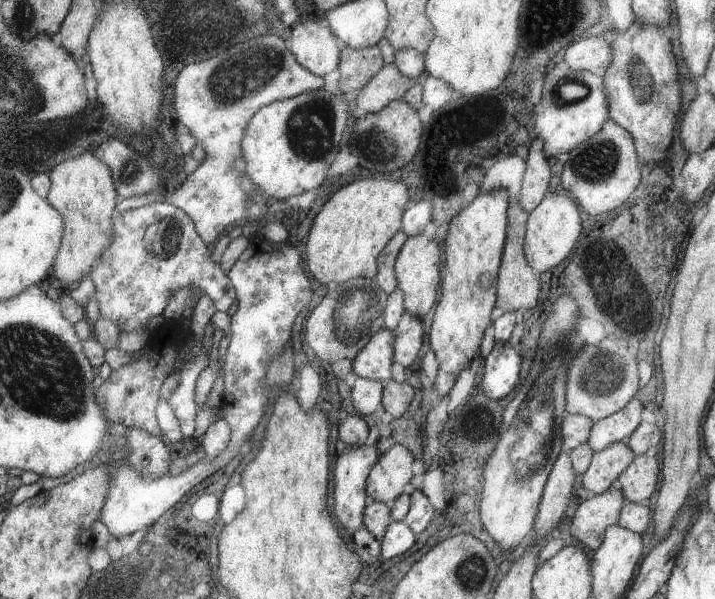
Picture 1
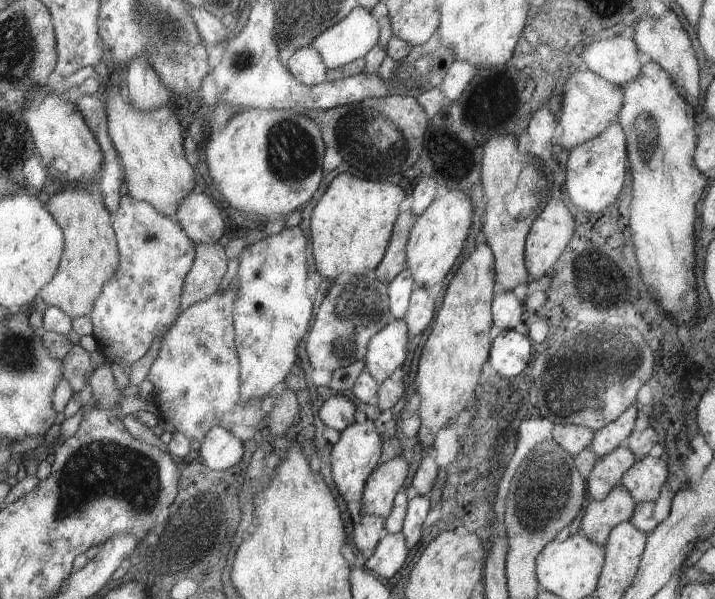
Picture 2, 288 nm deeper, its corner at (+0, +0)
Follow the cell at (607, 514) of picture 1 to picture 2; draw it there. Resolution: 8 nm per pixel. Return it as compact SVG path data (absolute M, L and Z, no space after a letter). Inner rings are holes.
M615 486L601 502L591 500L581 518L581 534L597 546L605 546L613 528L629 522L633 516L635 500L625 486Z

